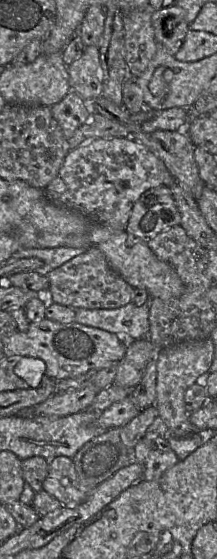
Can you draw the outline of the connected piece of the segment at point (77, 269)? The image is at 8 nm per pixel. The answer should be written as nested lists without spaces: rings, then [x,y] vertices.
[[[96,247],[88,248],[50,271],[46,277],[49,282],[46,292],[48,300],[73,309],[116,309],[133,300],[134,288],[111,268],[104,254]]]

